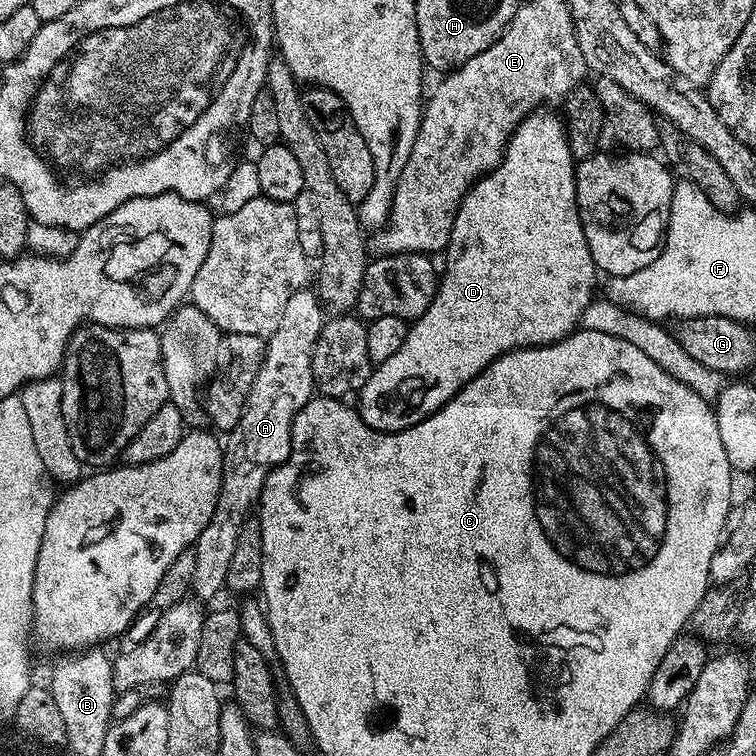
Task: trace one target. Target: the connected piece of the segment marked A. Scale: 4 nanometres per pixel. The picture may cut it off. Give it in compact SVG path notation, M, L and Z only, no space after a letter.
M315 291L296 292L294 298L286 302L286 311L282 313L282 322L278 322L278 330L267 337L264 361L258 370L258 378L254 378L254 386L250 386L244 413L231 432L227 433L226 443L223 445L222 486L218 502L214 506L214 514L210 514L206 530L198 534L194 545L191 595L201 601L212 600L220 591L225 591L226 574L234 559L238 534L259 505L264 483L272 469L286 462L286 458L292 453L292 423L298 410L302 410L302 406L306 406L306 402L314 395L312 348L325 321L326 313Z

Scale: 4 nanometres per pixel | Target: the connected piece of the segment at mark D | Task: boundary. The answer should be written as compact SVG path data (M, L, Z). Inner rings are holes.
M537 110L531 116L526 117L508 140L508 147L504 150L504 157L500 160L499 166L493 172L481 176L465 194L464 201L461 202L458 214L454 218L450 242L446 249L448 254L446 266L439 277L435 298L430 302L426 314L411 321L406 338L402 342L402 350L397 350L392 357L386 358L386 362L375 365L369 380L358 393L360 416L374 430L400 432L403 428L414 426L425 420L430 414L437 412L446 402L450 402L450 398L457 396L475 376L485 372L498 357L505 356L508 352L514 352L518 348L537 348L543 344L557 344L559 340L565 340L571 332L577 331L586 306L594 298L595 292L592 291L596 288L598 269L590 254L590 246L586 242L586 234L576 205L577 161L572 159L568 145L568 133L564 130L563 119L557 113L555 116L554 113L548 111L552 110Z

